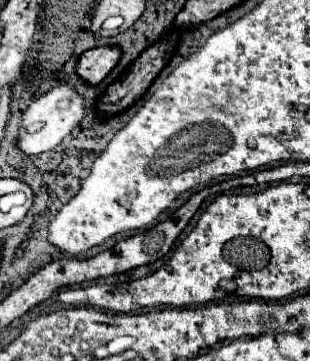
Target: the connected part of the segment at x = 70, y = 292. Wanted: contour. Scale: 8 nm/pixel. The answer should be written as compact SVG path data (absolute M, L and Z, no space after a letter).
M63 289L59 293L59 299L65 305L79 305L79 307L83 307L85 305L85 289Z

